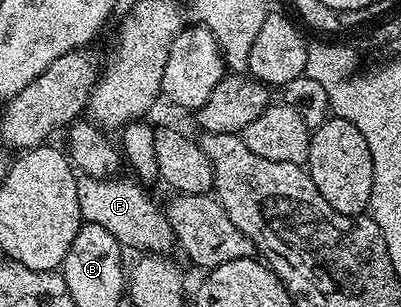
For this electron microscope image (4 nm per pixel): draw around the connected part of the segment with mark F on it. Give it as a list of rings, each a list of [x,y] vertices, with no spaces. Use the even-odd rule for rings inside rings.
[[[80,175],[77,182],[77,198],[78,207],[81,208],[84,221],[95,224],[100,224],[103,228],[113,233],[113,236],[118,239],[120,245],[130,249],[143,249],[147,254],[165,254],[170,246],[174,245],[174,234],[172,226],[168,222],[168,218],[164,209],[155,204],[154,200],[145,192],[144,187],[138,183],[133,183],[123,180],[121,176],[108,176],[105,178],[89,177]]]

